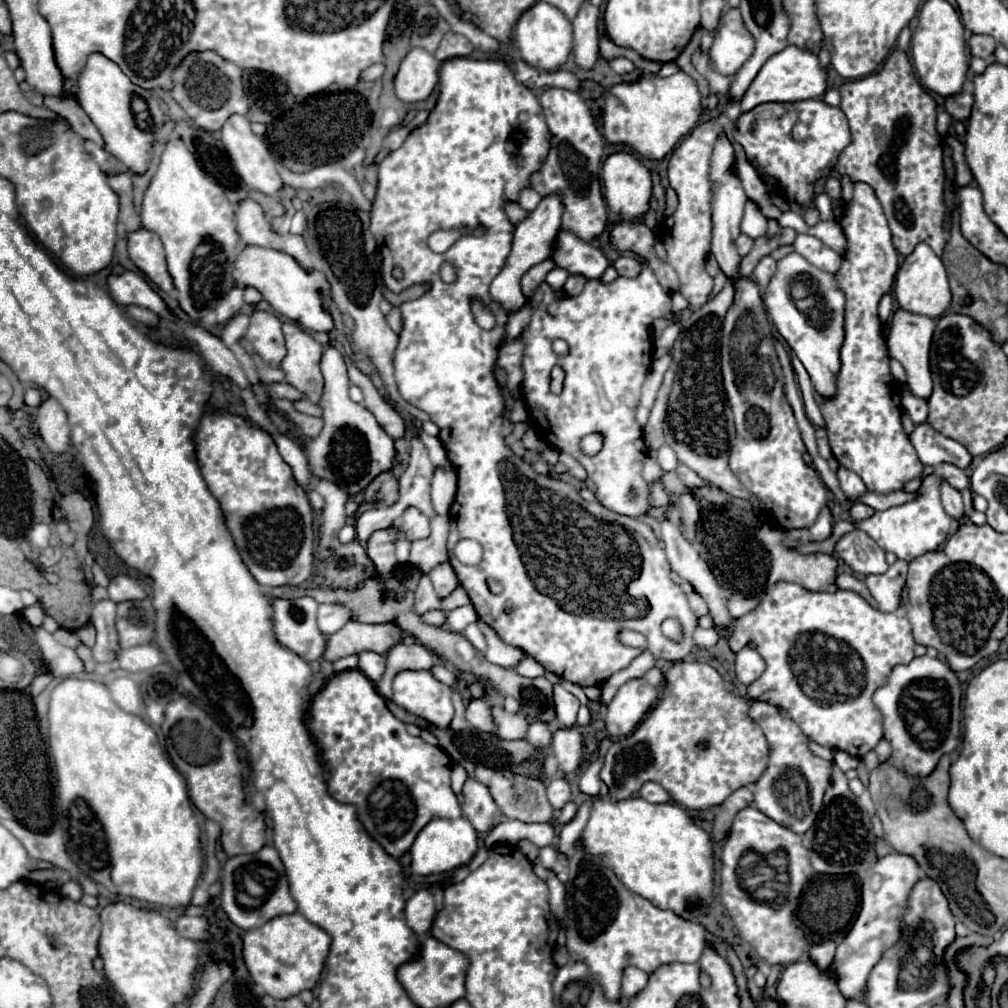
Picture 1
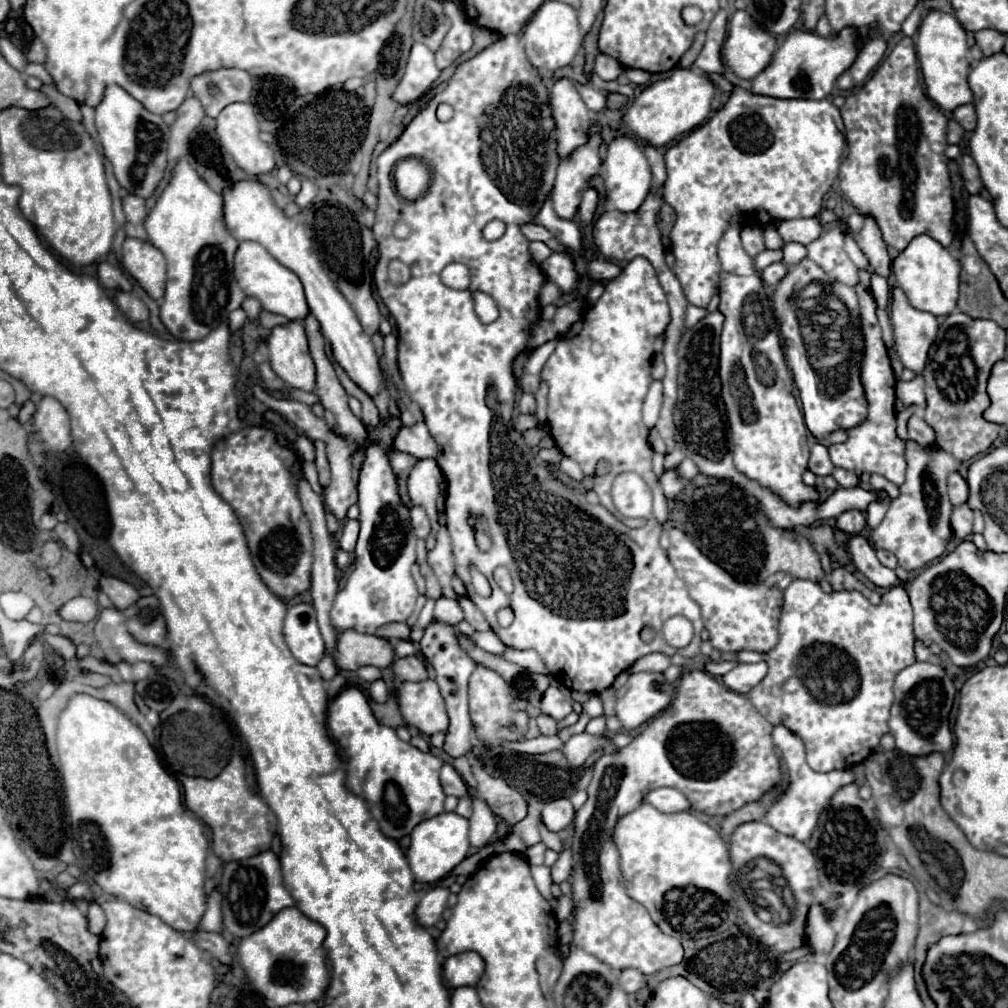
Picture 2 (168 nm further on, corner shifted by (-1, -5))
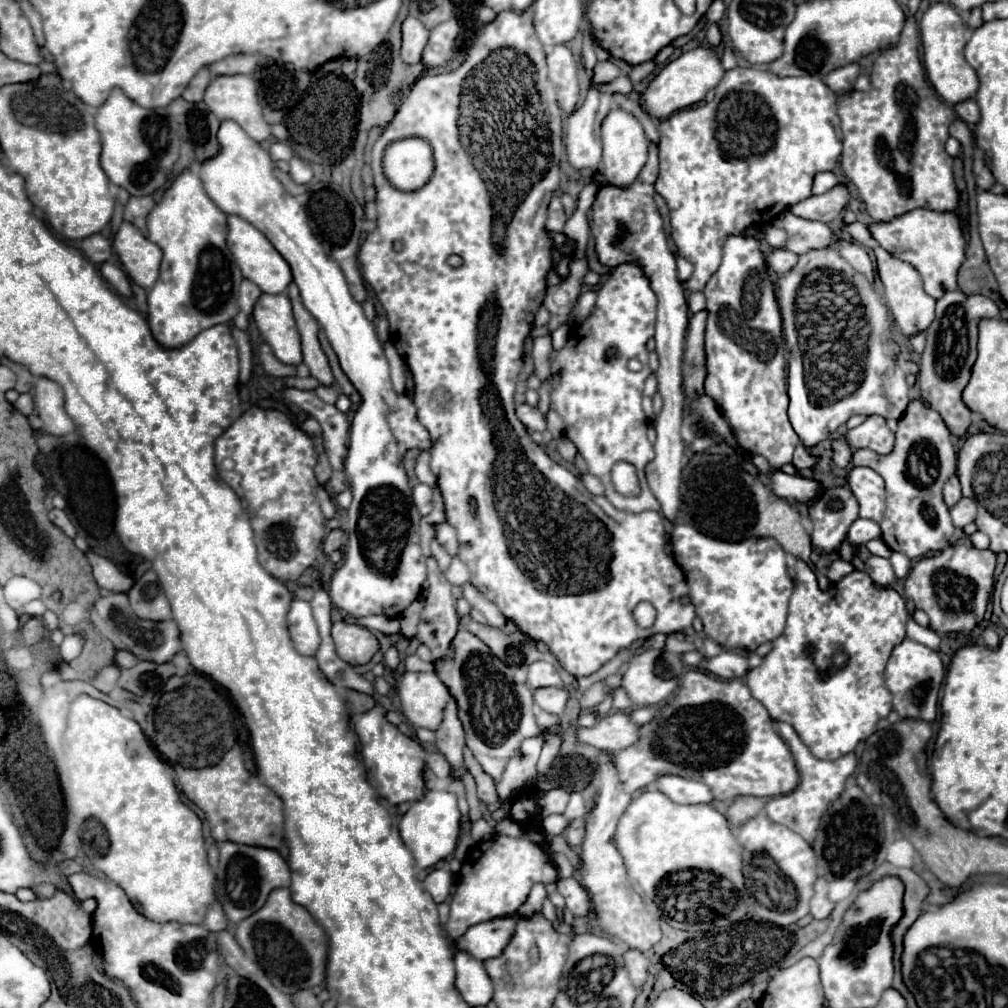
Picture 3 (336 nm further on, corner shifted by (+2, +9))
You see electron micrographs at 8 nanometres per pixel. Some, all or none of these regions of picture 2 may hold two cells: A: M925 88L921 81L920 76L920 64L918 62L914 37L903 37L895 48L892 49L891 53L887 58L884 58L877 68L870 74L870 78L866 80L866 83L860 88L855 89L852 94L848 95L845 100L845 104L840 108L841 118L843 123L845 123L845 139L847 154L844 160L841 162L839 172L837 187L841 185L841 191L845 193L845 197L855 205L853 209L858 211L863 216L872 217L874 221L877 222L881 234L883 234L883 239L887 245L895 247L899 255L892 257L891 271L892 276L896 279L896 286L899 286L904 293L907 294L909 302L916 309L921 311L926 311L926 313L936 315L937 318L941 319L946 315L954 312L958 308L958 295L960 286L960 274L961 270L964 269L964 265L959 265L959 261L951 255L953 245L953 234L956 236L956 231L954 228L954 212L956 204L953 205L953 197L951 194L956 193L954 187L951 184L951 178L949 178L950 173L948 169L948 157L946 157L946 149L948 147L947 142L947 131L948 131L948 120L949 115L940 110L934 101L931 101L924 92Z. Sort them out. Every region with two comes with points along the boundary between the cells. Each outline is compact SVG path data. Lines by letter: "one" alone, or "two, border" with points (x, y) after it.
A: two, border (950, 248), (943, 246), (932, 236), (921, 233), (914, 237), (902, 251)

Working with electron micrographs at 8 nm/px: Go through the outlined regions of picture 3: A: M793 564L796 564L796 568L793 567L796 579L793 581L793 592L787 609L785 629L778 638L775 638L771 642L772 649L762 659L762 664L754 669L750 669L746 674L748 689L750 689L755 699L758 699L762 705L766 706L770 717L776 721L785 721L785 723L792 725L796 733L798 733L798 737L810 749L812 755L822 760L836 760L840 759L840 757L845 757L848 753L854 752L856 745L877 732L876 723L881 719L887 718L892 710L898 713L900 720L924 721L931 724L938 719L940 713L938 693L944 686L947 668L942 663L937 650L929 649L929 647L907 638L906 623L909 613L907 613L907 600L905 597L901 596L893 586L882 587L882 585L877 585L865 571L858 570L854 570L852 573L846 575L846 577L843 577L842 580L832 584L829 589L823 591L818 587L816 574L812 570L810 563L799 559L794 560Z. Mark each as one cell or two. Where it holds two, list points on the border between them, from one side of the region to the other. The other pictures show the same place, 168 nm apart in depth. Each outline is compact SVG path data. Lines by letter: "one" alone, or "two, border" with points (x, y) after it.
A: two, border (907, 638), (891, 652), (884, 669), (884, 686), (890, 693), (890, 703), (893, 709)

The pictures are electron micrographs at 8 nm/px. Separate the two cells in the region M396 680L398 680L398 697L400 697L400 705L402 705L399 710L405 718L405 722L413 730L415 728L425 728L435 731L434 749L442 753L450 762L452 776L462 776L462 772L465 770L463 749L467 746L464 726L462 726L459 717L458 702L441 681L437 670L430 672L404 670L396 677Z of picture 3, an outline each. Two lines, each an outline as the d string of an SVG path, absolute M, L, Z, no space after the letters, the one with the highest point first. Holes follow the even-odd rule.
M404 670L398 680L399 707L405 722L414 730L425 728L436 731L442 723L449 690L437 670L413 672Z
M449 694L442 723L435 731L434 749L446 757L452 767L452 776L462 776L465 770L463 749L466 747L465 732L459 717L458 702Z

